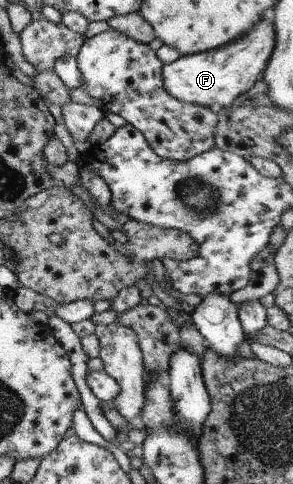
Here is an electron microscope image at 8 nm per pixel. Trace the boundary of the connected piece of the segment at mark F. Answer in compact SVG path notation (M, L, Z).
M261 18L249 34L225 44L225 48L213 48L209 52L182 56L172 64L166 64L162 71L163 86L169 96L179 102L209 106L212 109L227 108L239 94L245 94L262 77L267 60L273 52L275 34L273 22Z

